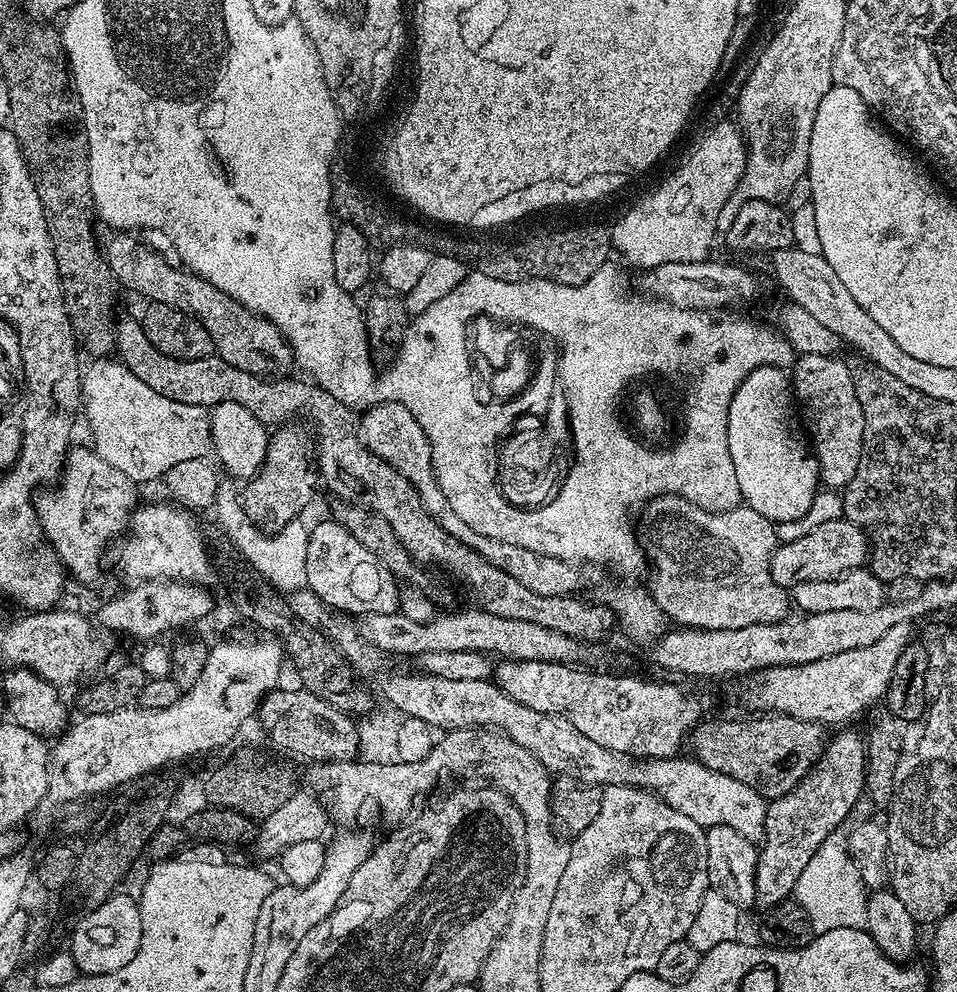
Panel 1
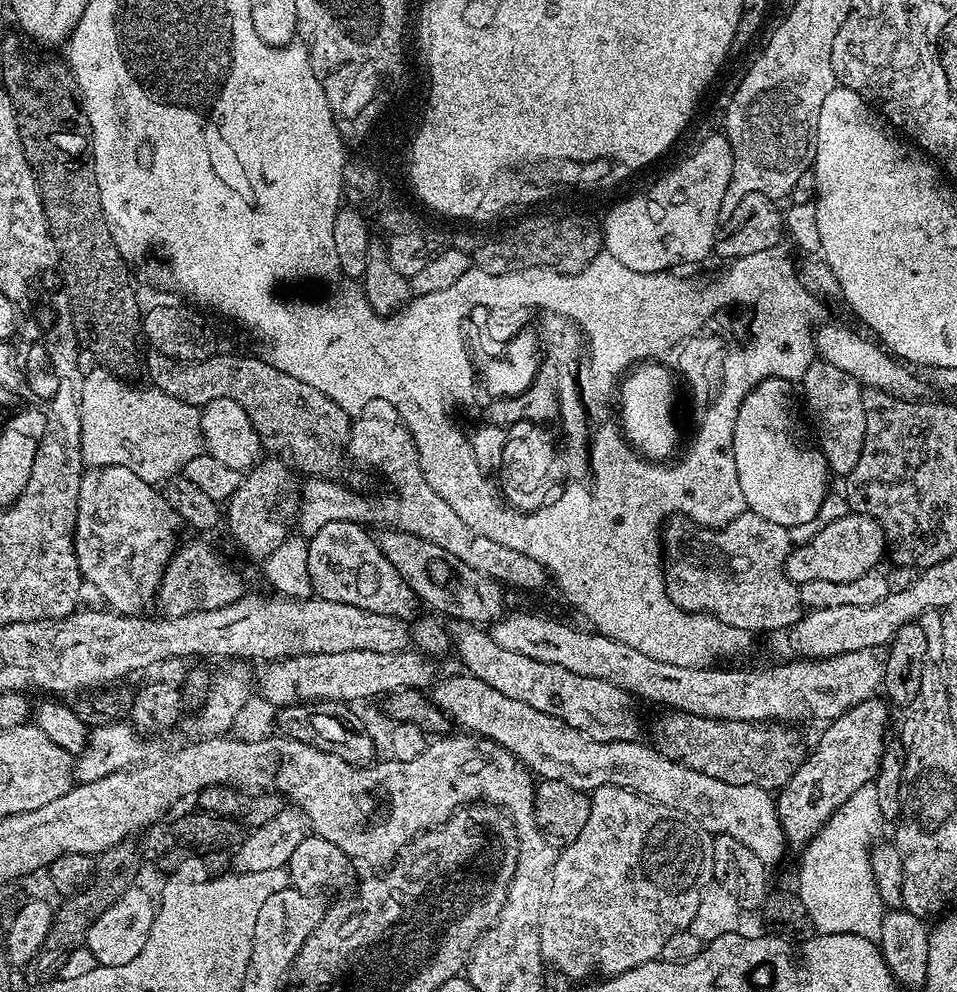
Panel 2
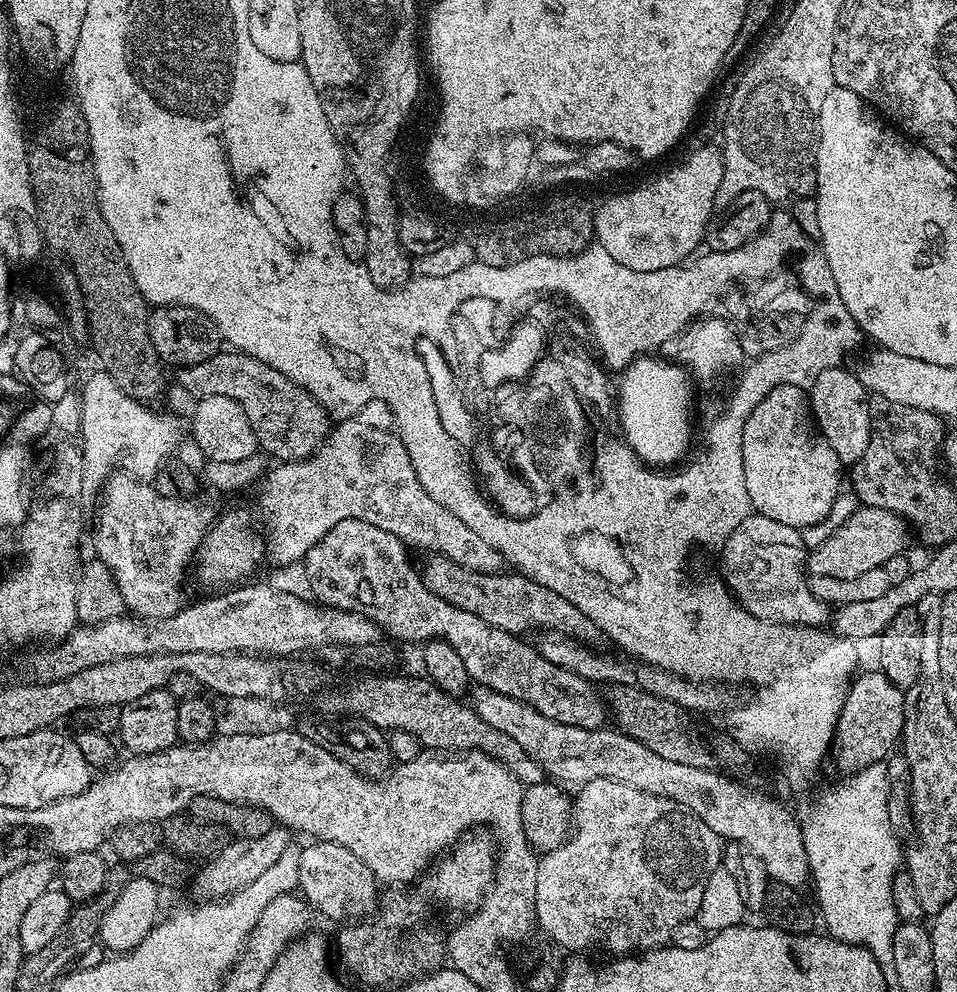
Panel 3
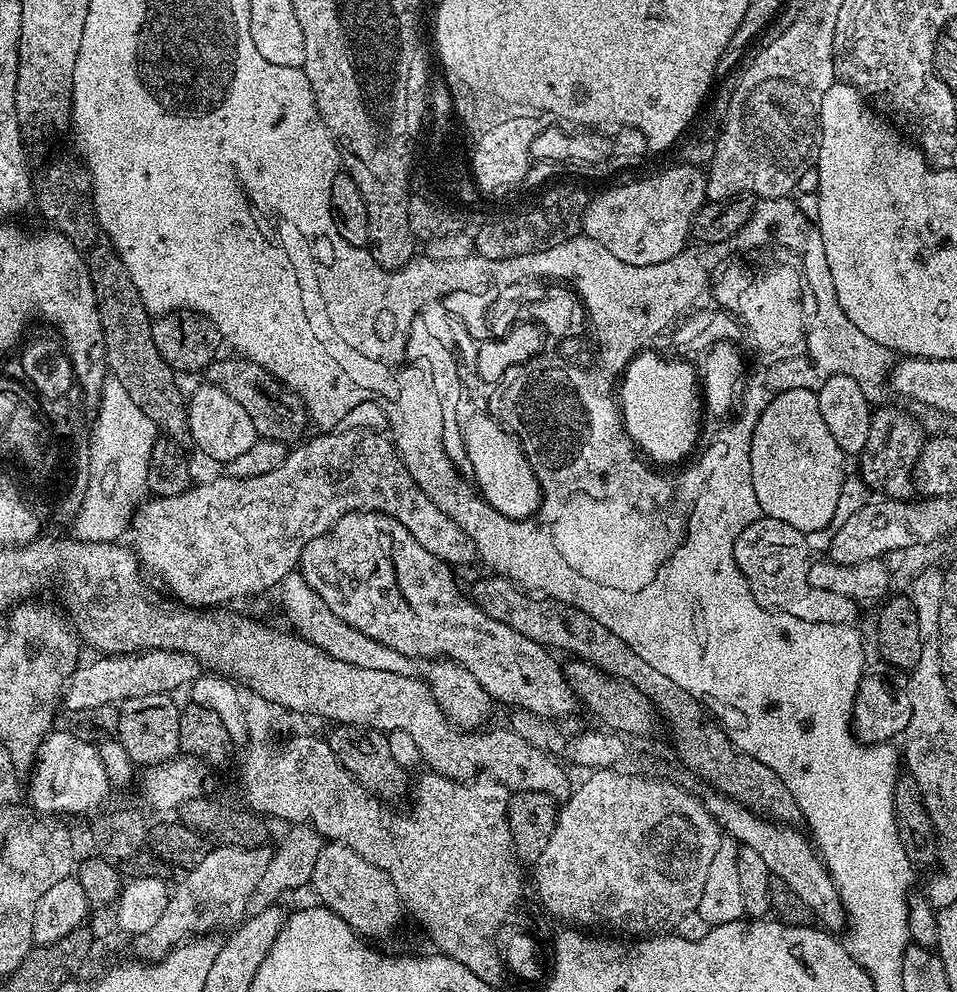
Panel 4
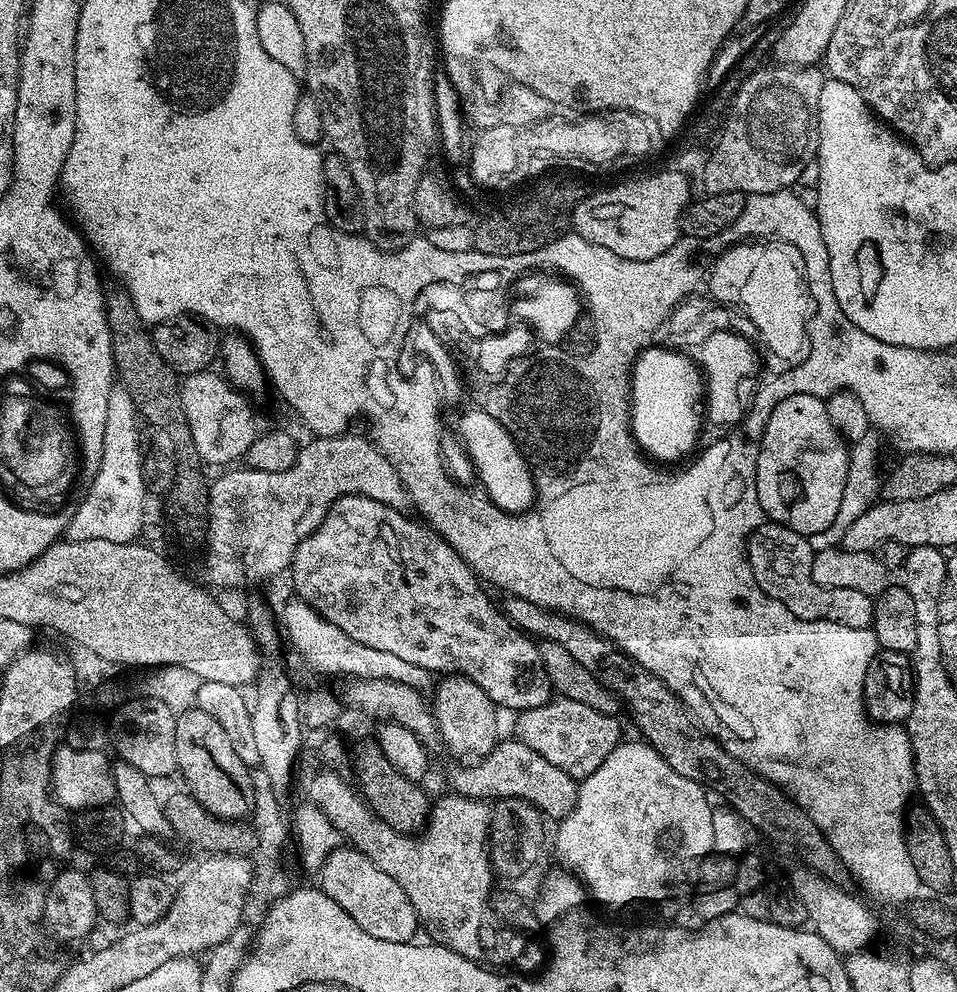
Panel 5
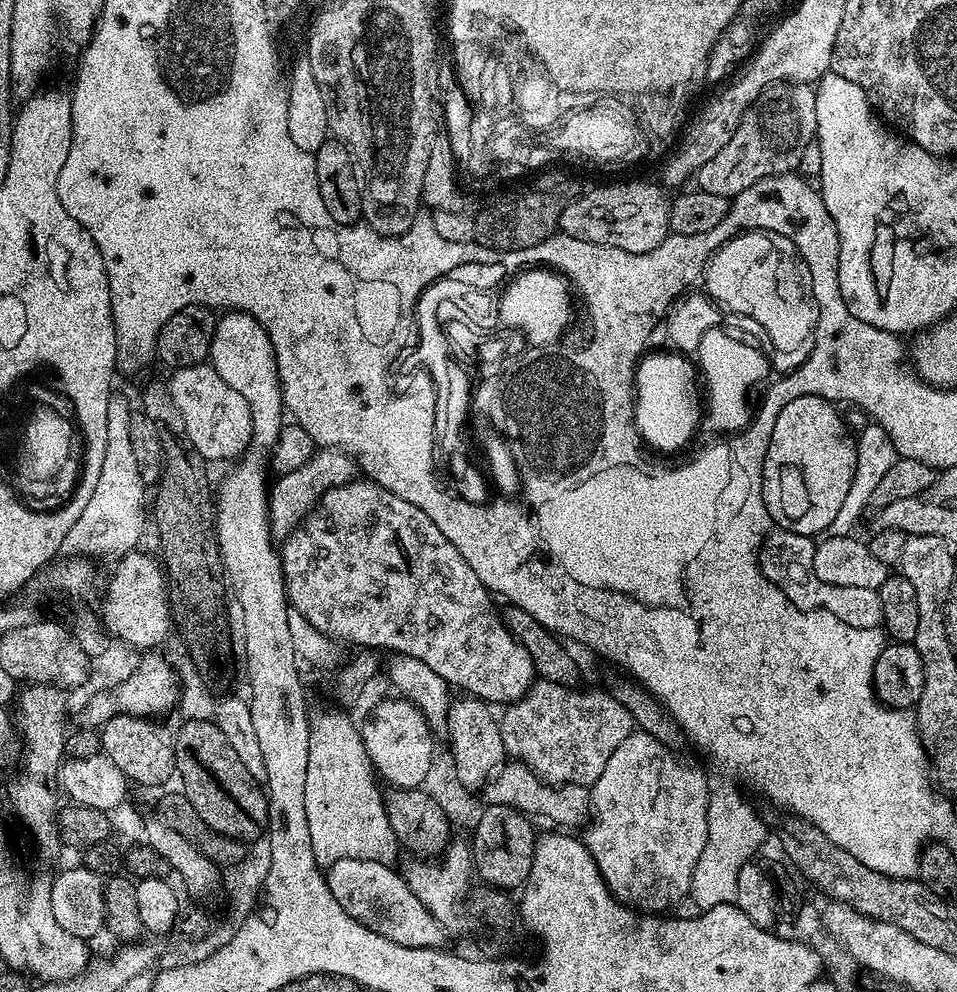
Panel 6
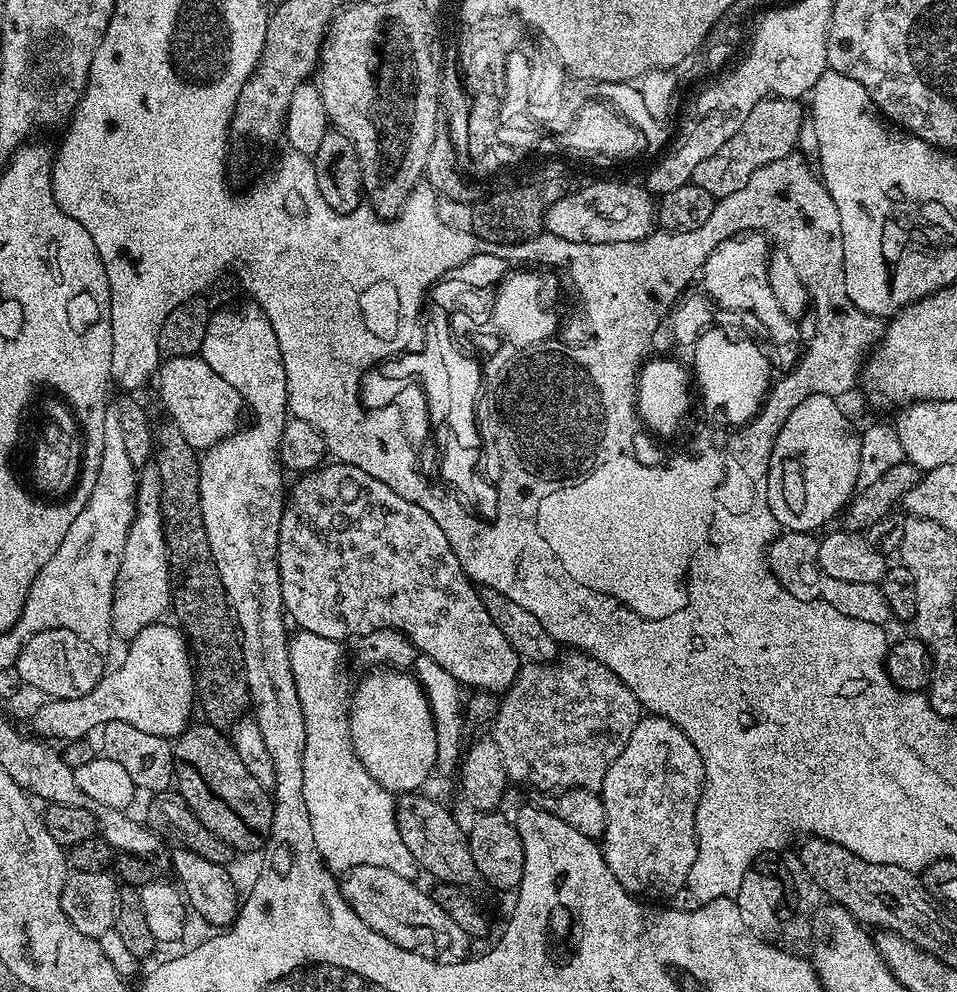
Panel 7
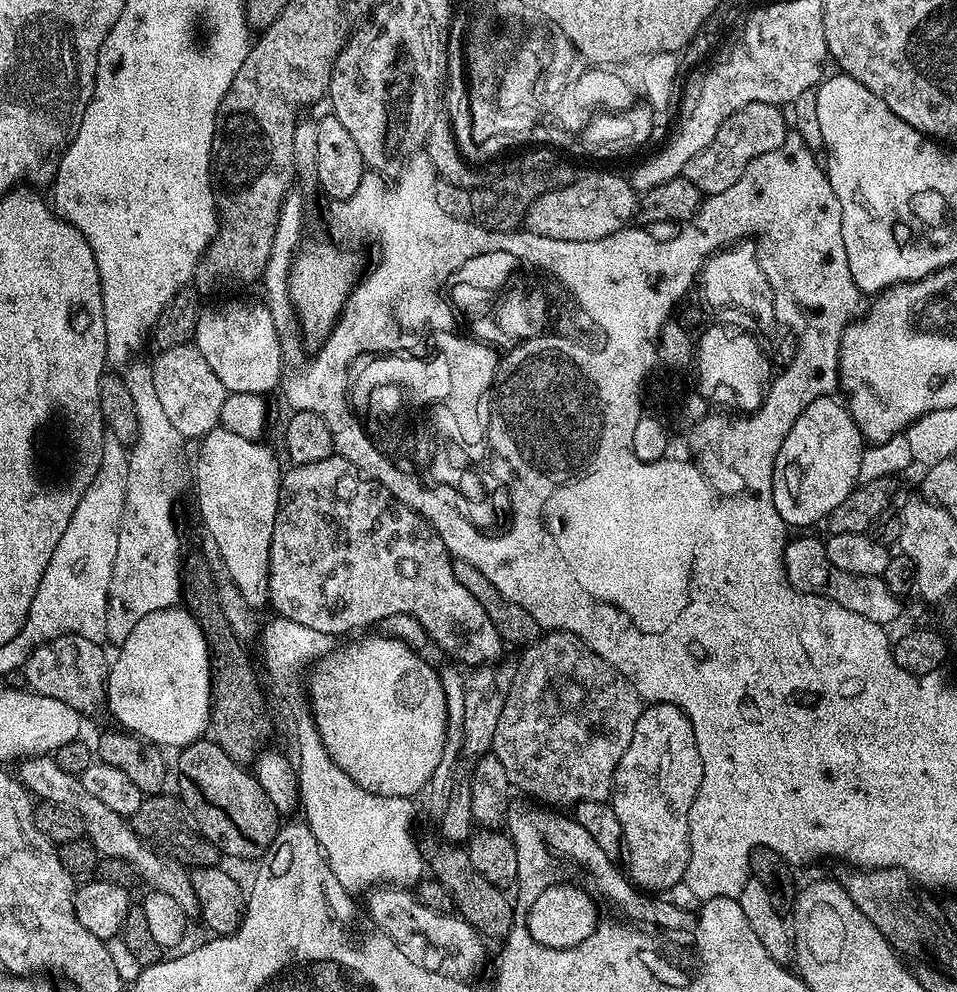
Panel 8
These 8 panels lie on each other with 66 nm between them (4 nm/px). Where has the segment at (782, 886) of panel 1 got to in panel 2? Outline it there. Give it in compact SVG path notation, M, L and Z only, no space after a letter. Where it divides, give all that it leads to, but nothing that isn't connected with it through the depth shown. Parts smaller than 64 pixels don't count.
M873 698L858 702L846 714L827 725L820 736L816 749L805 755L802 766L779 789L775 797L778 818L782 822L784 839L789 845L803 846L822 830L822 826L844 805L850 794L862 790L862 786L873 783L876 771L882 762L884 745L889 739L887 699Z

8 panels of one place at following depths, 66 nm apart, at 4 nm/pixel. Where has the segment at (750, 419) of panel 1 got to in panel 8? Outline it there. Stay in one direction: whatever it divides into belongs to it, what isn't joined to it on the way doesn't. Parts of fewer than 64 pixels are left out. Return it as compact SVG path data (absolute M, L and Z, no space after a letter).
M819 396L810 406L798 414L798 422L790 426L790 434L782 442L782 450L778 450L778 458L774 462L772 475L772 497L774 510L782 514L784 523L796 530L808 530L811 524L823 521L841 502L861 483L860 467L862 454L866 447L864 436L858 430L854 418L843 403L840 404L832 396Z

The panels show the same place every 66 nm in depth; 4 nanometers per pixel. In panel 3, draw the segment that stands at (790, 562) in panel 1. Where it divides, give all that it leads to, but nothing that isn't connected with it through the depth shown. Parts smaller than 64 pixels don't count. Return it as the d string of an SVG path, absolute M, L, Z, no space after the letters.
M857 507L856 512L850 514L850 518L846 518L846 522L842 522L842 526L838 526L838 530L834 530L834 534L830 534L830 538L826 538L826 542L822 542L822 546L811 549L807 553L807 571L813 576L858 578L858 574L867 574L867 572L875 568L883 568L887 560L901 555L905 551L904 547L908 544L908 532L910 536L909 525L904 523L901 516L894 514L890 510Z

